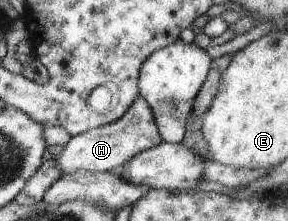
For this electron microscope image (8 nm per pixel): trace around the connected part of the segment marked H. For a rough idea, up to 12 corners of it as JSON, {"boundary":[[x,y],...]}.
{"boundary":[[137,98],[119,122],[73,136],[62,175],[110,172],[162,141]]}

